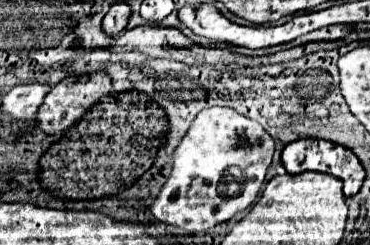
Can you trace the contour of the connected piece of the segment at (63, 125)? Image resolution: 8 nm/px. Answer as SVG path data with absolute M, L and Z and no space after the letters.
M92 72L84 76L68 76L60 84L54 86L54 90L46 96L46 102L42 104L42 110L38 110L38 124L46 134L60 134L68 130L72 124L76 124L82 114L96 104L102 96L110 94L112 80L106 72Z

